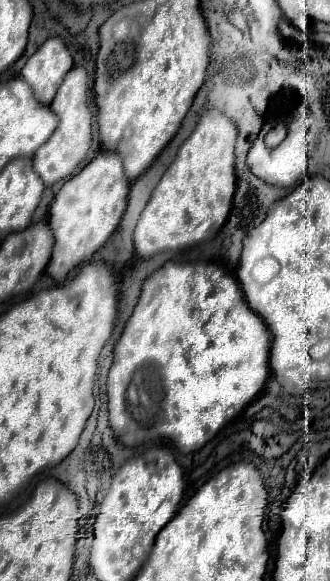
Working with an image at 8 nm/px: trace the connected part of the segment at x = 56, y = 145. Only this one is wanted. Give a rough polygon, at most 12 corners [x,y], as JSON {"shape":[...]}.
{"shape":[[72,68],[50,110],[58,128],[34,154],[46,186],[86,158],[92,112],[86,70]]}

